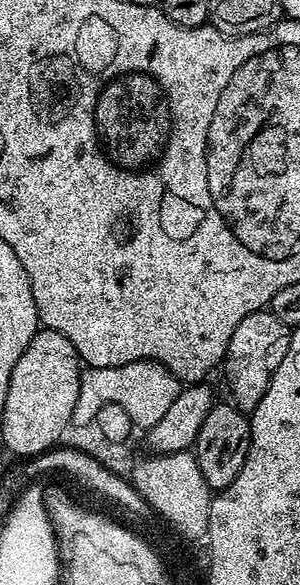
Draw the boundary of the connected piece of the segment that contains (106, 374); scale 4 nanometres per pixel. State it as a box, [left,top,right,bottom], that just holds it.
[72,361,180,431]

